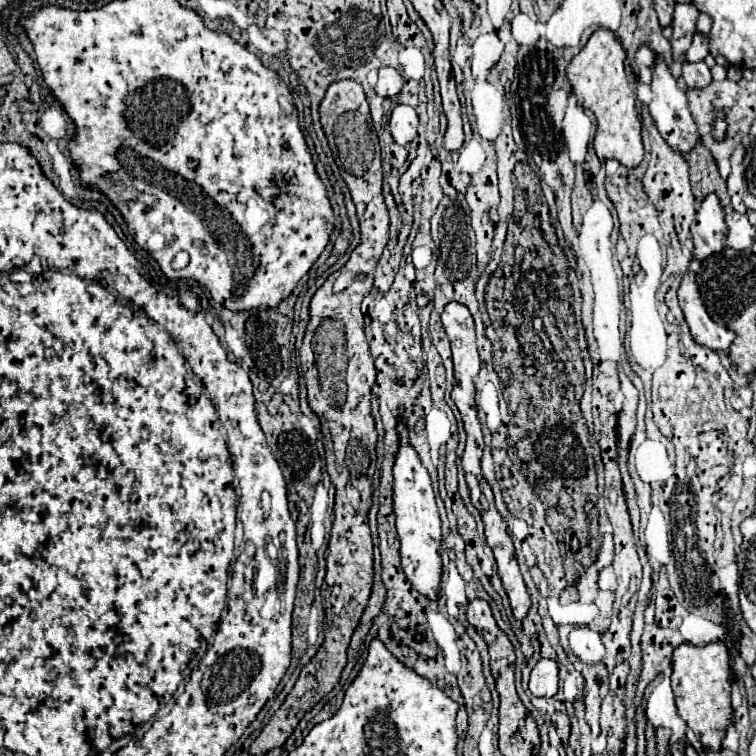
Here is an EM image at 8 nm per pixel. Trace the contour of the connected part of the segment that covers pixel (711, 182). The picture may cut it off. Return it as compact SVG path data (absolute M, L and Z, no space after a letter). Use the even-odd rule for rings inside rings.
M699 143L685 159L691 167L691 187L693 187L695 199L701 201L709 193L715 193L719 197L721 207L727 209L731 199L727 195L725 181L721 179L715 161L711 161L711 153L707 153L707 149L703 149L703 145Z

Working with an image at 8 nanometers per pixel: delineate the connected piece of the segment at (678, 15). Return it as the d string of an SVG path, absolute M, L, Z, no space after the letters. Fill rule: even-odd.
M677 3L675 5L675 13L673 13L673 37L671 37L671 45L673 45L673 57L685 53L693 41L695 35L695 21L697 21L697 7L693 3Z

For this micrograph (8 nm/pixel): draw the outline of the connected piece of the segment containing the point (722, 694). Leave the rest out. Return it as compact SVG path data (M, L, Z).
M709 643L705 647L679 645L673 651L673 693L679 715L685 719L689 729L701 739L705 749L719 751L725 739L727 727L733 719L731 709L731 665L725 643Z

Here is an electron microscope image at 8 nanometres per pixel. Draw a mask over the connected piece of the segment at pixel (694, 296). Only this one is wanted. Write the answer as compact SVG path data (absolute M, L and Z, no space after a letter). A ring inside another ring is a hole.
M689 273L681 281L681 287L677 293L679 293L679 305L685 313L685 321L691 329L693 341L711 351L717 351L717 353L727 351L735 339L735 333L731 333L731 329L721 327L715 321L711 321L711 317L707 315L705 305L701 301L693 273Z

